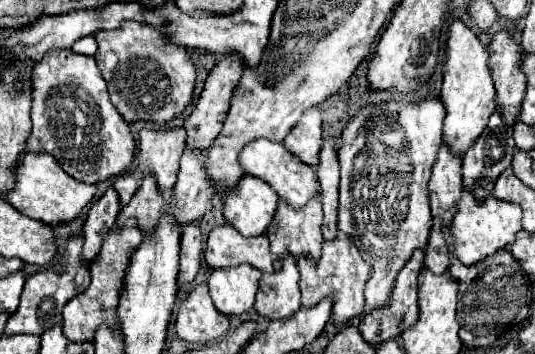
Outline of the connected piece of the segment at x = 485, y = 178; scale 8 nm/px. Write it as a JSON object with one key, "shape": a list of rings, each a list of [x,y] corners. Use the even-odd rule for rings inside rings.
{"shape":[[[494,112],[494,116],[490,118],[486,130],[482,132],[482,136],[476,140],[474,148],[470,148],[464,154],[462,160],[462,180],[464,180],[464,188],[470,188],[474,192],[474,196],[478,196],[480,200],[484,200],[488,194],[492,194],[494,190],[494,180],[510,168],[512,162],[512,154],[514,154],[516,146],[514,146],[514,138],[512,138],[512,130],[504,126],[500,112]]]}

